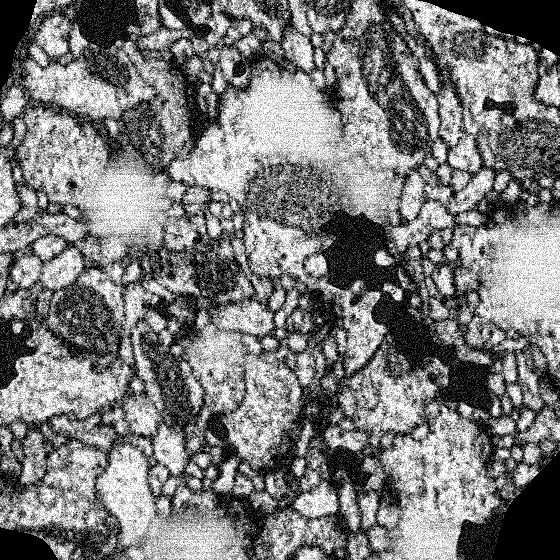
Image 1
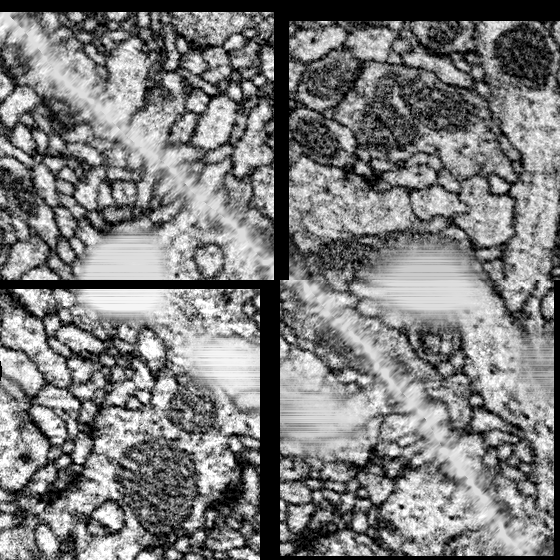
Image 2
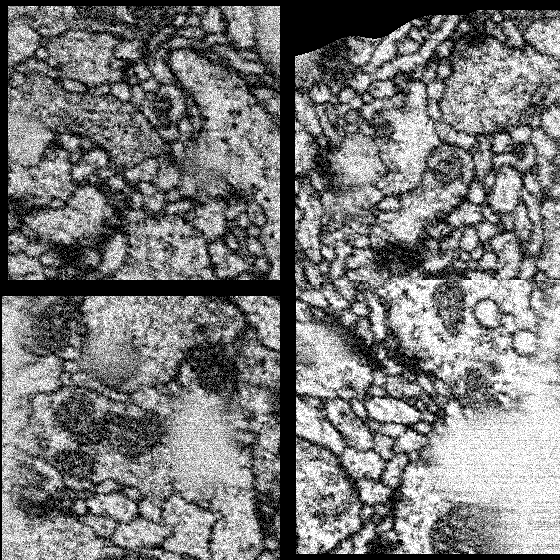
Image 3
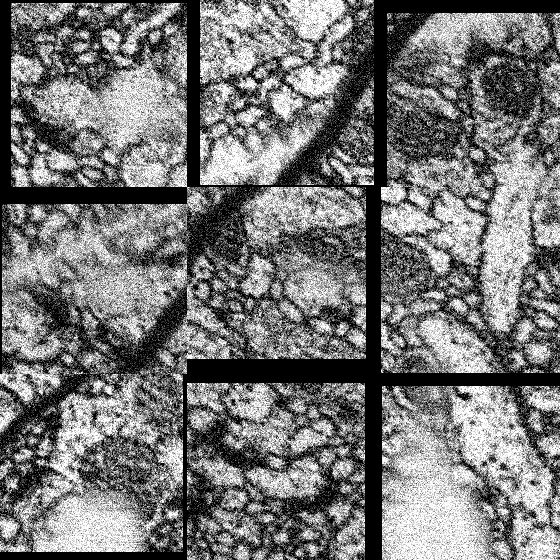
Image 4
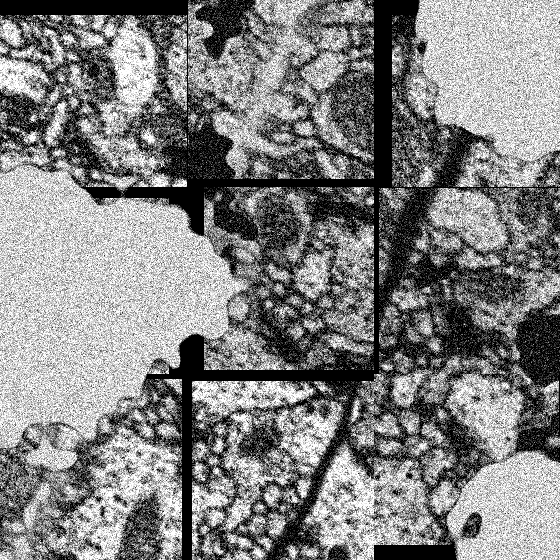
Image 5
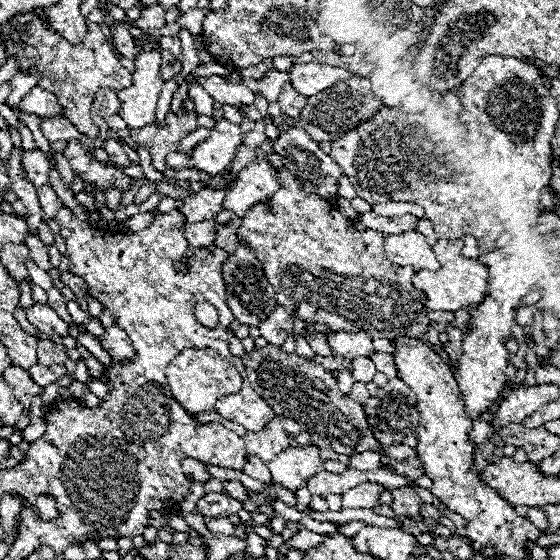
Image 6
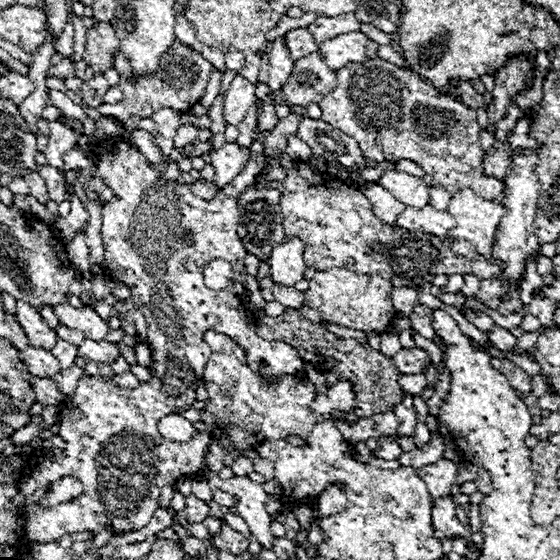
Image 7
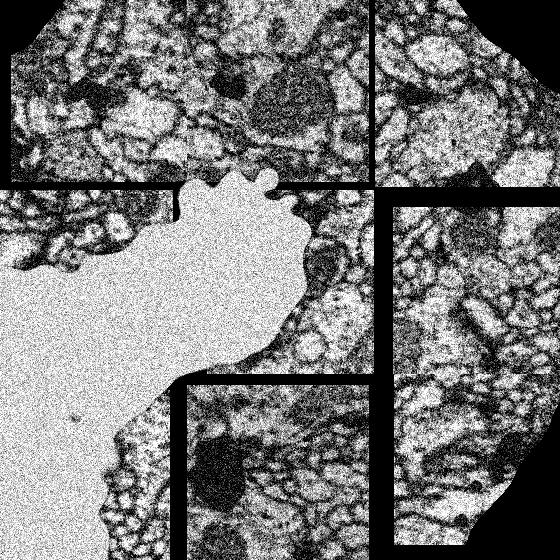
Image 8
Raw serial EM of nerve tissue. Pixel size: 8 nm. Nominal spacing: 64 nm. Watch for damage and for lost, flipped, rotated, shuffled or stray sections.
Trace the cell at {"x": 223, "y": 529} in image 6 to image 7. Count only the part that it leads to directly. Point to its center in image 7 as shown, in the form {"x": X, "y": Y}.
{"x": 251, "y": 500}

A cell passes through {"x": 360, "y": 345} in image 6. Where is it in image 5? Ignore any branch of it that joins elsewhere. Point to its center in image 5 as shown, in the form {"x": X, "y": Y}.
{"x": 406, "y": 301}

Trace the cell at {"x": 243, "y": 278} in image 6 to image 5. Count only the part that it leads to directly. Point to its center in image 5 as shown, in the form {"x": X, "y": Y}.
{"x": 281, "y": 230}

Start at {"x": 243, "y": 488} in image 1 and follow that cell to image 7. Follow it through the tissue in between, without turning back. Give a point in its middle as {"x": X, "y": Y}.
{"x": 421, "y": 319}

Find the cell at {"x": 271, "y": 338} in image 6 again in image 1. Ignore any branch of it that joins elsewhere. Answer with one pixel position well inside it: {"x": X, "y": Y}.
{"x": 250, "y": 317}

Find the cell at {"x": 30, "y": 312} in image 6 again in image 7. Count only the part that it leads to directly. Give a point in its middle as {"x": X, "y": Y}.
{"x": 86, "y": 318}

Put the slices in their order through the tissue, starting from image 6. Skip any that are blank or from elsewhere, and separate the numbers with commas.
6, 2, 4, 3, 7, 8, 5, 1

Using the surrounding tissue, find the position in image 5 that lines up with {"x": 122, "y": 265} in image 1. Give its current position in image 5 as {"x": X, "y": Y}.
{"x": 294, "y": 125}

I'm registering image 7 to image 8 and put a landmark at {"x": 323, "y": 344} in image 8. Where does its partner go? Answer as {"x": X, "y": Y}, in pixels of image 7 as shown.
{"x": 207, "y": 264}

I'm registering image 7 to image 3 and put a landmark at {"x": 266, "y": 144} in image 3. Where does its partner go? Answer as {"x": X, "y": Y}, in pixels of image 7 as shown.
{"x": 506, "y": 417}

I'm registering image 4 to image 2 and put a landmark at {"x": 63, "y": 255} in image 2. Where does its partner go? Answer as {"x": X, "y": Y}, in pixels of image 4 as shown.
{"x": 48, "y": 286}

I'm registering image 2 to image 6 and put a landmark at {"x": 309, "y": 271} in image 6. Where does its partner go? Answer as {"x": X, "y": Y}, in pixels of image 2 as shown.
{"x": 338, "y": 238}

